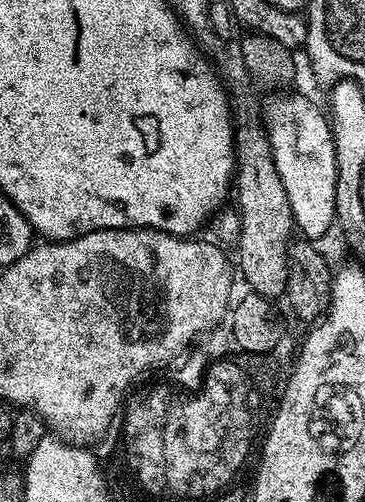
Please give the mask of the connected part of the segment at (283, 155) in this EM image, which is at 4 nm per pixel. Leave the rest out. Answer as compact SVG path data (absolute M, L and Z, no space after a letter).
M276 91L262 101L262 120L264 128L268 130L268 139L274 163L278 167L278 175L282 175L282 187L286 187L286 195L290 199L292 220L295 228L300 229L305 238L317 239L328 233L328 228L333 228L336 220L336 204L334 191L336 190L336 144L332 138L332 127L329 118L312 101L299 97L292 91Z

